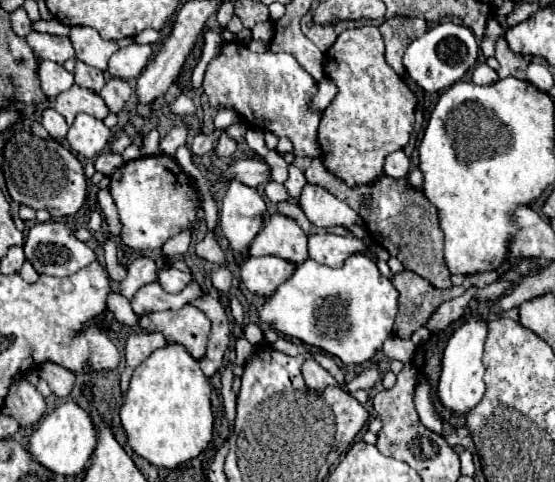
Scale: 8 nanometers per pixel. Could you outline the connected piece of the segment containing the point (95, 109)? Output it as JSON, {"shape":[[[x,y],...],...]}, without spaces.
{"shape":[[[72,85],[68,91],[62,91],[54,99],[52,107],[66,119],[68,125],[72,125],[72,121],[78,113],[88,113],[96,119],[104,119],[110,113],[106,103],[102,101],[102,97],[98,93],[82,89],[78,85]]]}

